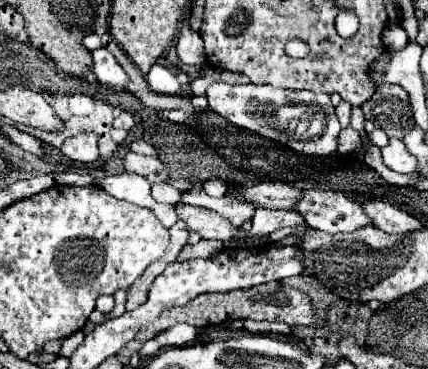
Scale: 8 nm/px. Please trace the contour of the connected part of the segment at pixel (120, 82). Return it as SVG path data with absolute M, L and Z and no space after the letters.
M105 48L91 50L91 58L93 58L93 74L97 76L97 80L101 84L127 90L127 86L129 86L127 74L123 72L123 68L117 64L117 60Z

